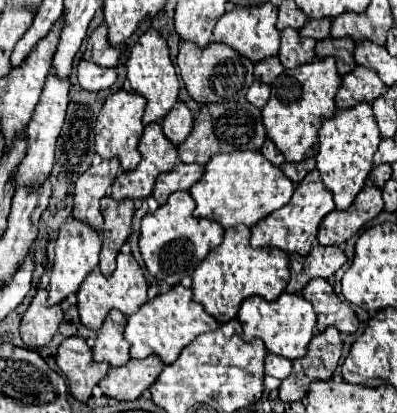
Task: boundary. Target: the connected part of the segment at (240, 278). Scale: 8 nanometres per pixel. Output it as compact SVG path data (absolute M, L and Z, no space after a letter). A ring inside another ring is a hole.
M233 226L225 230L223 242L209 252L193 272L193 300L199 302L207 314L219 324L237 316L241 302L249 296L263 296L275 300L289 282L289 258L279 248L251 248L249 228Z

